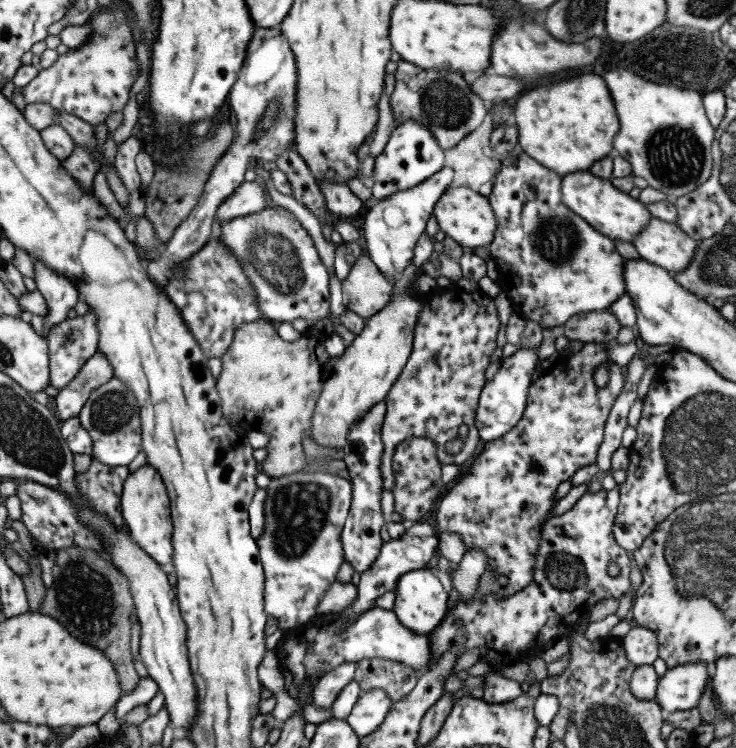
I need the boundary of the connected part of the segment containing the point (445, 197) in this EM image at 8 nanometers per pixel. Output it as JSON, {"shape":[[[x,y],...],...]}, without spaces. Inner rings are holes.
{"shape":[[[465,186],[447,188],[435,204],[433,215],[436,217],[439,228],[451,239],[458,242],[466,251],[488,246],[492,242],[497,229],[497,220],[488,197]]]}

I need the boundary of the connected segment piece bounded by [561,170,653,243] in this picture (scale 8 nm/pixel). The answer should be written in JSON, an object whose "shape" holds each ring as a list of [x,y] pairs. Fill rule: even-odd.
{"shape":[[[589,170],[571,172],[562,175],[561,191],[563,203],[581,216],[592,228],[597,229],[604,236],[614,240],[633,242],[642,232],[653,217],[639,199],[630,197],[626,192],[618,190],[610,178],[594,176]]]}

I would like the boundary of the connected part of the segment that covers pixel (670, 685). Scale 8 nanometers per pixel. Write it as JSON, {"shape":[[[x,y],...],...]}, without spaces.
{"shape":[[[705,662],[668,668],[664,676],[659,677],[655,701],[667,713],[697,707],[706,688],[706,680],[708,676],[712,677],[712,668],[713,665]]]}

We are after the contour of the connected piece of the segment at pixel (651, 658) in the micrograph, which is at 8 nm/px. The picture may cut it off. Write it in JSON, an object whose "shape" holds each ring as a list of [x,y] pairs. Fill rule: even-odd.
{"shape":[[[633,624],[622,638],[626,656],[636,666],[651,665],[659,657],[659,644],[655,632],[649,628]]]}

